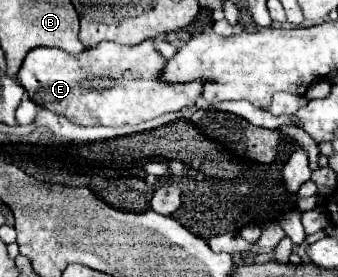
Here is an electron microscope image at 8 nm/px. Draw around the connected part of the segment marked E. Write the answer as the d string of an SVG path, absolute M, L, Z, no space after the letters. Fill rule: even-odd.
M144 40L134 46L102 42L96 48L84 50L82 54L68 54L60 48L36 48L28 52L28 56L24 58L24 66L20 68L18 80L34 104L48 108L58 116L66 116L74 124L124 126L124 124L140 124L170 112L180 112L182 108L192 108L196 100L202 96L204 80L184 82L184 84L164 82L162 78L164 66L166 66L166 58L156 50L154 40Z

